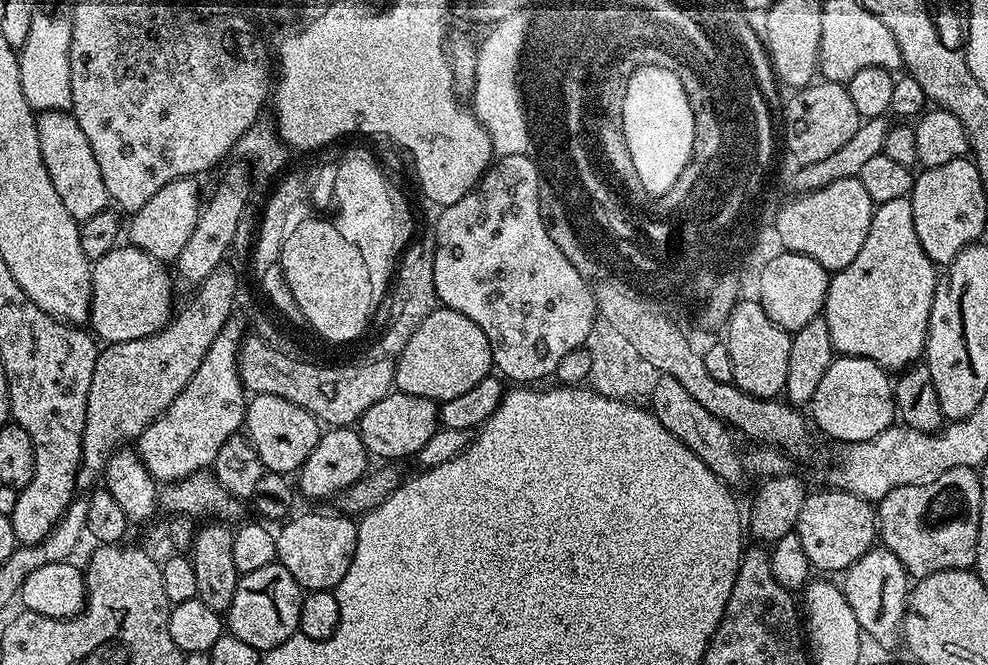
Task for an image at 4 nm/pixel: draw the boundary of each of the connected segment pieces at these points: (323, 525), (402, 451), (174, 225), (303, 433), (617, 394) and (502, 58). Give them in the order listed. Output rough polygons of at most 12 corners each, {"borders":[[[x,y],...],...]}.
{"borders":[[[293,515],[276,532],[276,559],[301,589],[346,578],[357,521]],[[389,392],[358,421],[384,462],[415,457],[440,424],[437,401]],[[195,179],[131,213],[127,243],[174,262],[190,242],[202,198]],[[274,394],[247,401],[244,428],[265,469],[301,468],[319,420]],[[610,322],[587,335],[592,391],[644,402],[660,373]],[[523,11],[476,48],[470,107],[493,153],[533,147],[518,83]]]}

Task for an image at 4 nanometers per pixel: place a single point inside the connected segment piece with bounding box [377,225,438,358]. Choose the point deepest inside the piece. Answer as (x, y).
(413, 297)

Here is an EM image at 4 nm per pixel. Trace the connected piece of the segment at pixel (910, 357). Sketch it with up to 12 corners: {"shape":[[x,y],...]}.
{"shape":[[911,199],[875,205],[831,273],[842,356],[892,374],[926,352],[937,283]]}

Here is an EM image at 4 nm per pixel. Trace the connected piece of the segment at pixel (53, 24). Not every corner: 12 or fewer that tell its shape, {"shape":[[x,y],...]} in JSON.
{"shape":[[41,11],[19,49],[34,110],[68,110],[72,21]]}

